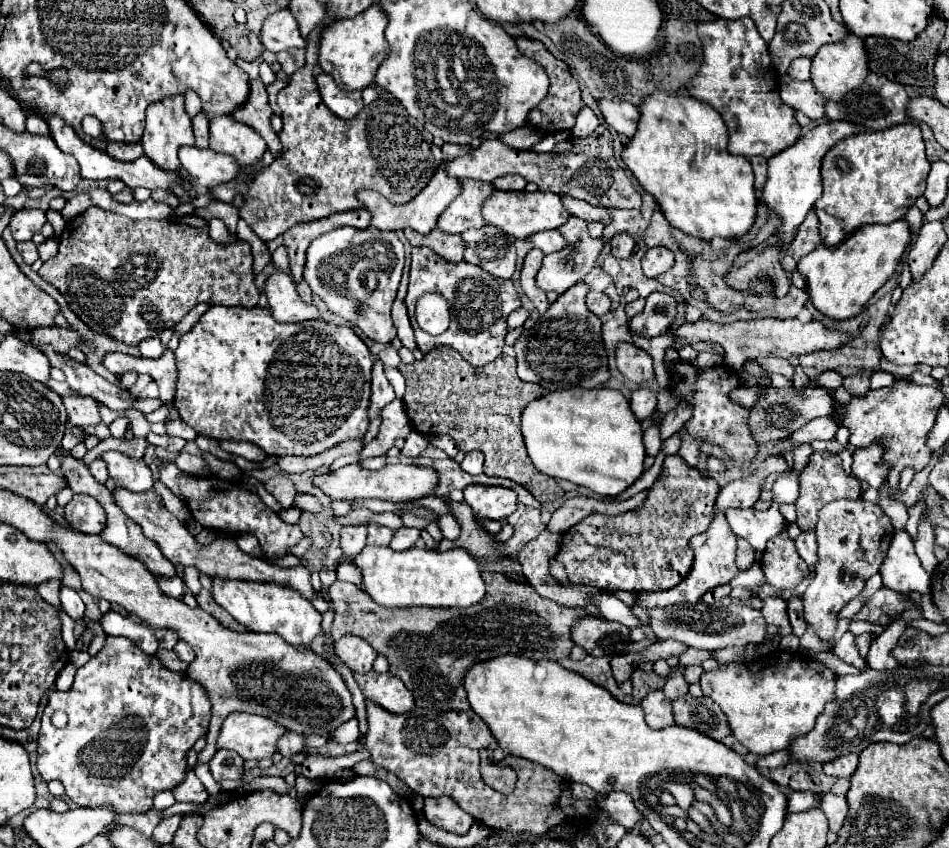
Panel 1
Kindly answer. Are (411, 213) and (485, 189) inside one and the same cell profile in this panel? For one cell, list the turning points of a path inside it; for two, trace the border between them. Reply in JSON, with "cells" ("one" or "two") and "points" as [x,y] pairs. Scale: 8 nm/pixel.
{"cells":"two","points":[[436,228],[439,217],[443,214],[443,211],[445,211],[445,209],[447,209],[447,207],[460,195],[462,180]]}

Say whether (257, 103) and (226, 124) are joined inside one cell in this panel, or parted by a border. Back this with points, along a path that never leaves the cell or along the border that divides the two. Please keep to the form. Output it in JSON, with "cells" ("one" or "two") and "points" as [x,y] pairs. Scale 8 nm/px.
{"cells":"two","points":[[233,114],[237,121],[252,127],[263,137],[266,141],[267,149]]}

